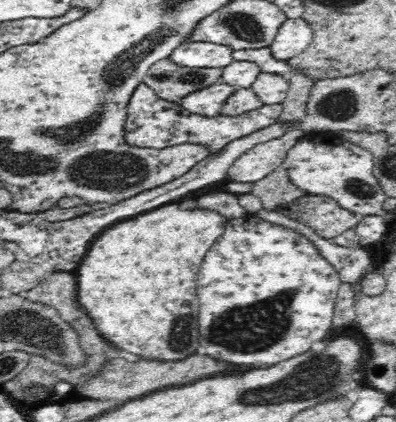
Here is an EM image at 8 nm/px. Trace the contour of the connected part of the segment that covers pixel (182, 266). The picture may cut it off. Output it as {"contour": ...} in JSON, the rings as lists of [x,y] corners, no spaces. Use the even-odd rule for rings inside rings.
{"contour":[[[168,204],[156,210],[150,210],[146,214],[134,216],[130,220],[118,222],[114,224],[110,230],[102,232],[90,246],[86,258],[78,265],[73,272],[77,276],[77,300],[83,309],[90,314],[90,318],[94,320],[96,330],[104,336],[105,340],[110,340],[112,344],[116,344],[118,349],[126,352],[132,352],[136,356],[152,356],[160,358],[160,360],[182,360],[184,356],[190,356],[198,350],[198,298],[196,298],[196,272],[204,260],[204,254],[208,252],[208,248],[222,236],[226,228],[226,218],[214,210],[182,210],[180,204]]]}

